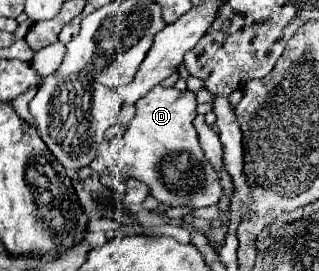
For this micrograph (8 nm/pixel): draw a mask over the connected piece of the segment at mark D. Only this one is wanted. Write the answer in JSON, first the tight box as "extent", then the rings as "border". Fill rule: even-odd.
{"extent":[114,85,222,207],"border":[[[156,85],[136,103],[134,119],[128,123],[122,143],[114,155],[114,165],[122,175],[146,183],[152,197],[168,207],[212,207],[222,197],[218,171],[202,153],[198,133],[192,125],[194,117],[196,95],[192,91]]]}

